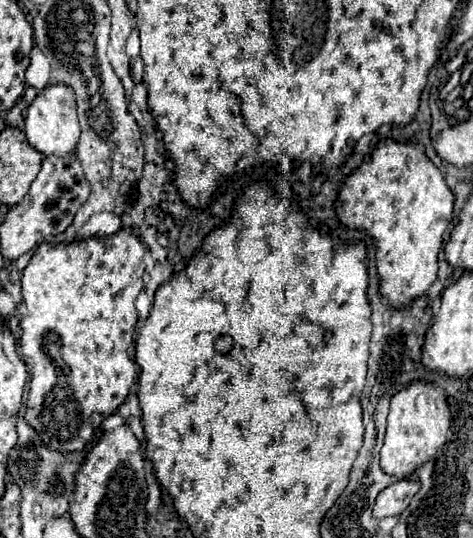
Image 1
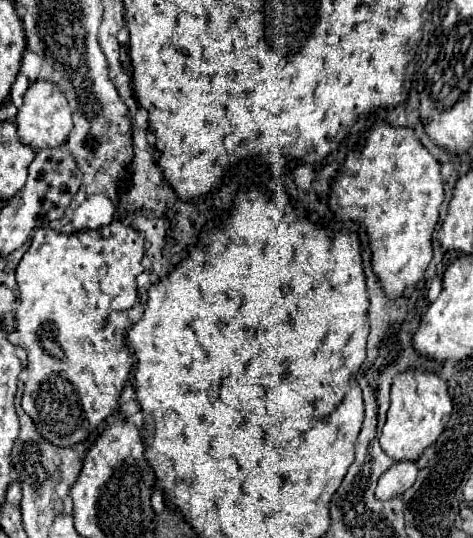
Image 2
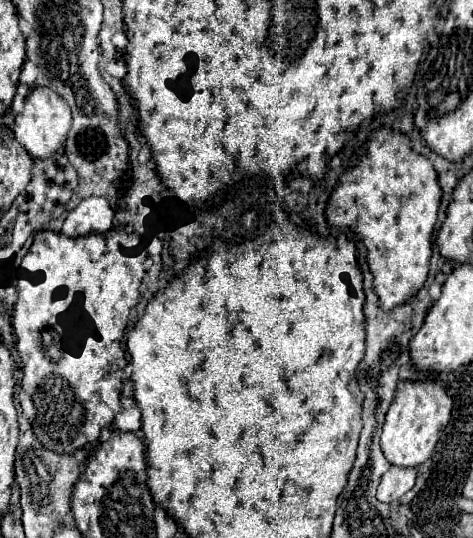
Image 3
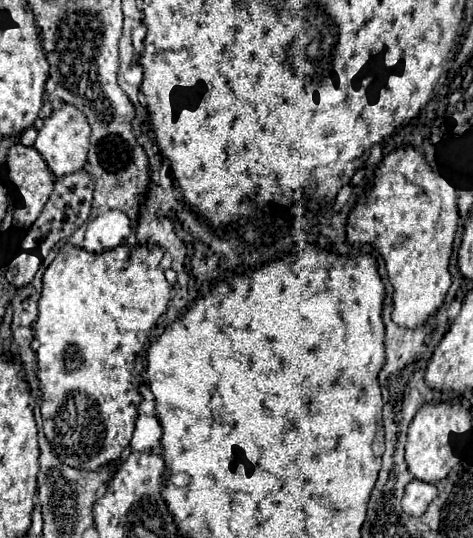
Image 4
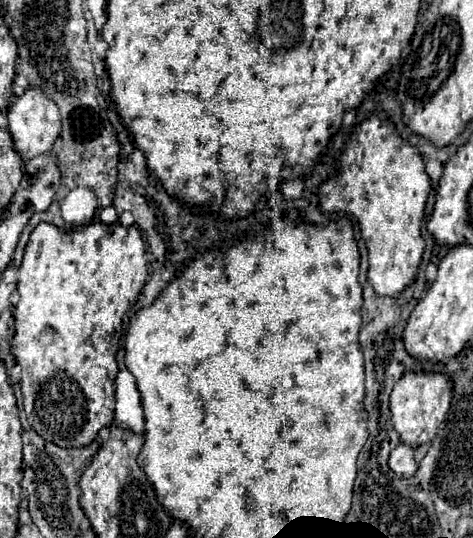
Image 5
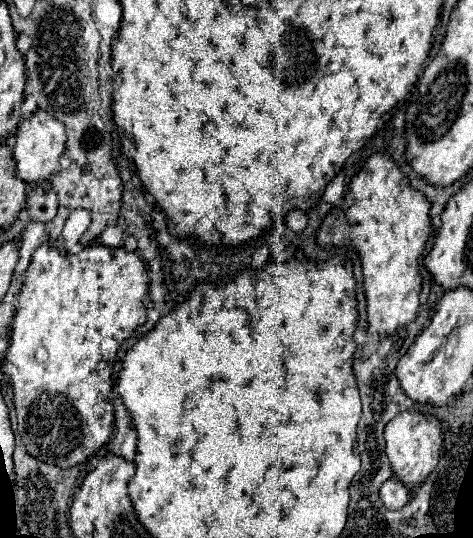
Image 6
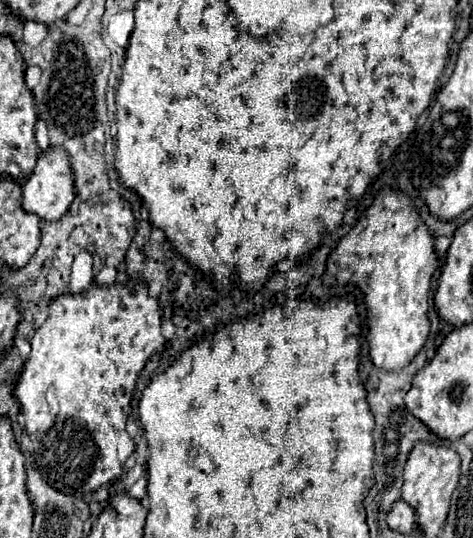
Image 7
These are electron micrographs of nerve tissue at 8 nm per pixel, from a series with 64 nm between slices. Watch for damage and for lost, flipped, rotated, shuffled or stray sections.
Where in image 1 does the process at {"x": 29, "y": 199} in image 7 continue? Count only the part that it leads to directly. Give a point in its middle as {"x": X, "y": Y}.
{"x": 52, "y": 127}

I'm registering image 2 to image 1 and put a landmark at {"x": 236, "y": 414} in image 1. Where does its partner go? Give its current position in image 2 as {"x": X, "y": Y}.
{"x": 237, "y": 396}

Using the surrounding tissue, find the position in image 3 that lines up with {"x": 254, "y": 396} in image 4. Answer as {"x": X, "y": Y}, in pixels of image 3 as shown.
{"x": 232, "y": 385}

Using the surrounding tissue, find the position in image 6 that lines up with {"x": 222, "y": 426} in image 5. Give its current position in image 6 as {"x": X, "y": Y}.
{"x": 215, "y": 449}

